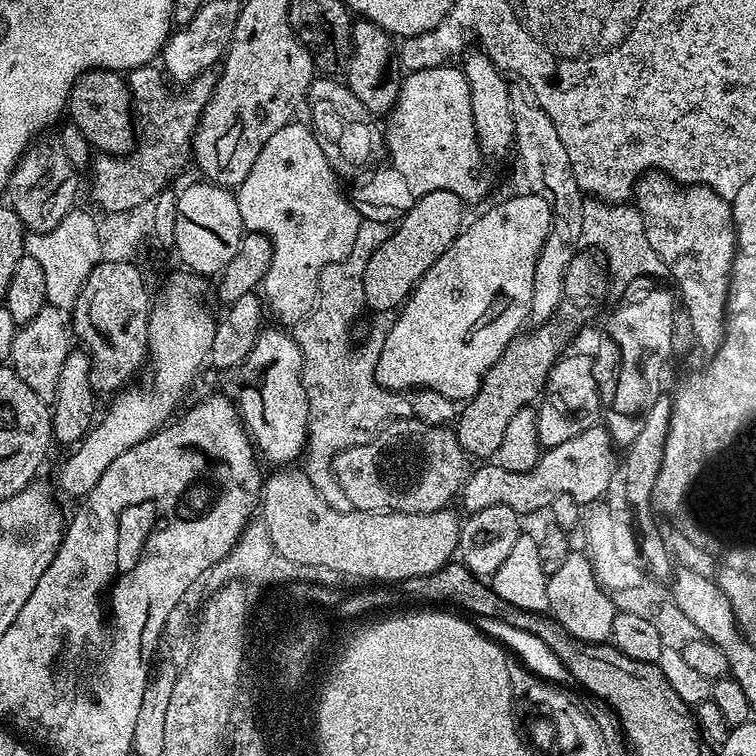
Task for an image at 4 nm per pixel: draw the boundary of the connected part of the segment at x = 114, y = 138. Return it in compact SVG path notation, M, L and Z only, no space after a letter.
M101 68L82 74L72 88L66 109L70 122L82 132L86 142L97 153L123 156L134 148L134 105L128 81L119 72L103 72Z

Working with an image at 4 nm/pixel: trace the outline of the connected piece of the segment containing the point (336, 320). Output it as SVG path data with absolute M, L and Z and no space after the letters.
M361 219L354 246L337 264L322 269L319 281L319 296L316 304L295 329L296 345L302 350L302 382L308 399L308 447L306 471L314 490L331 508L349 511L346 490L338 486L338 478L332 469L334 458L342 450L366 444L389 420L397 414L412 410L407 395L390 392L376 381L376 363L382 350L384 334L389 321L376 318L373 332L361 344L352 345L352 327L356 315L365 311L364 271L370 254L386 242L390 228L382 221Z

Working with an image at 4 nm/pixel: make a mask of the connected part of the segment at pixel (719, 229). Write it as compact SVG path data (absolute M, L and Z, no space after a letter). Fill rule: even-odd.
M653 170L636 181L634 204L644 219L646 237L655 253L668 267L670 280L676 283L675 291L682 301L682 308L689 314L699 347L705 348L705 353L708 354L715 352L720 347L724 334L728 285L732 278L732 263L736 257L736 229L732 227L731 203L725 197L719 196L713 188L705 188L703 184L684 187Z

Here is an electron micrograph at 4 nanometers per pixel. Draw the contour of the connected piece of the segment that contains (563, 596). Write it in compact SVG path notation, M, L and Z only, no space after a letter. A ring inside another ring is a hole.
M569 551L568 557L562 566L558 567L558 570L554 571L552 576L548 577L546 598L548 599L547 611L567 632L574 634L574 638L585 640L588 644L602 644L611 641L612 627L614 626L614 618L616 617L617 610L611 595L596 581L592 563L583 551Z

